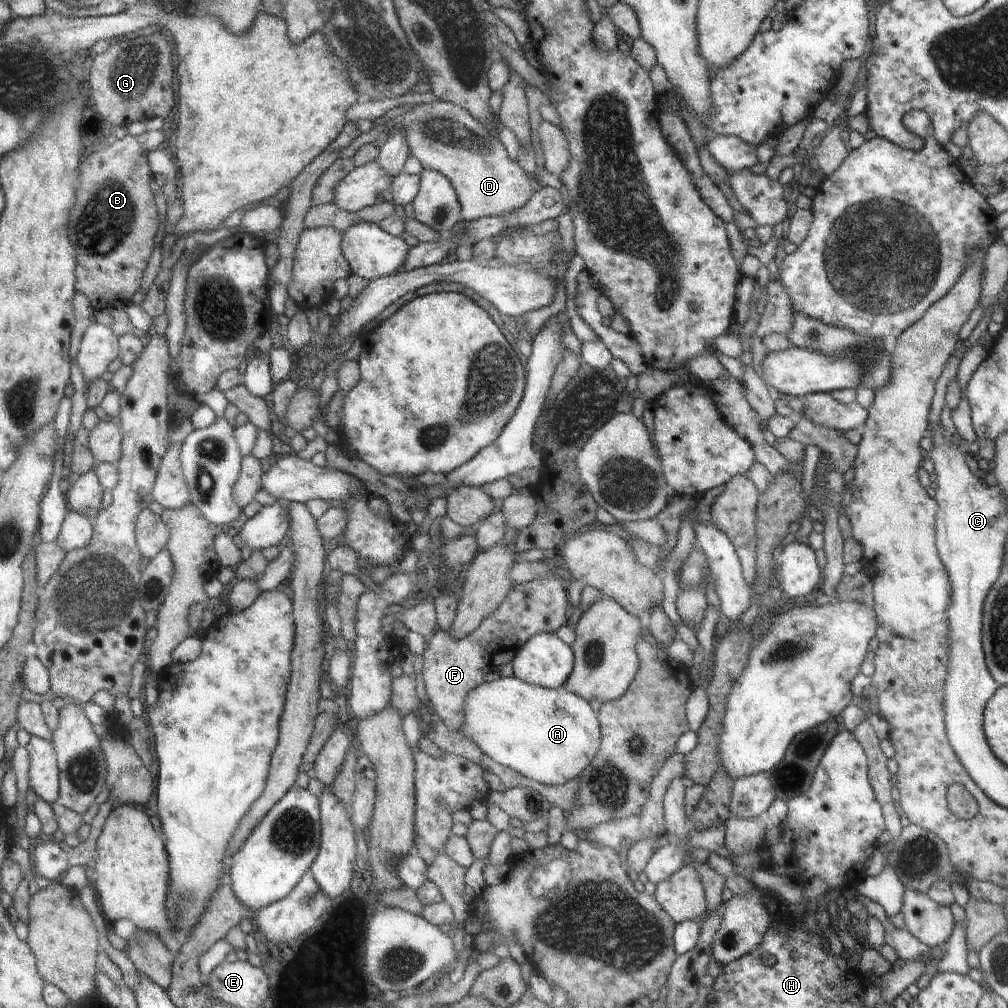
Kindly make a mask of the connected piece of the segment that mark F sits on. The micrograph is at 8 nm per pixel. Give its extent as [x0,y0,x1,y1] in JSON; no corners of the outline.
[422,576,568,731]

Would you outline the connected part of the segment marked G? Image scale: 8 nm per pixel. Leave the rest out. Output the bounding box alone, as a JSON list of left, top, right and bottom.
[89,31,176,126]

